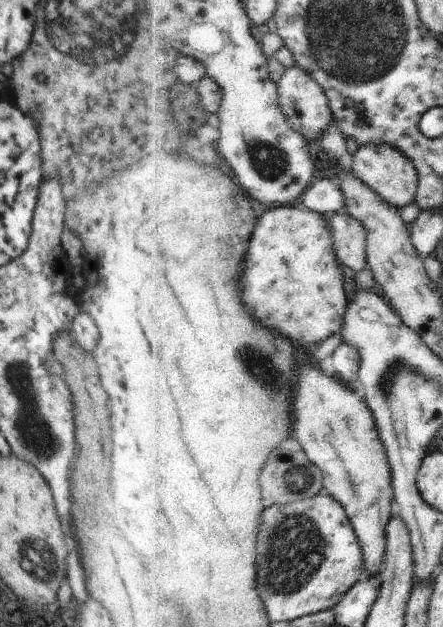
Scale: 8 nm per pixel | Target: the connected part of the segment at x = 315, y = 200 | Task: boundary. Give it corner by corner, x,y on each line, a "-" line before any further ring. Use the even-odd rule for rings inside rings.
319,180
302,197
303,203
318,213
343,212
348,198
338,180

